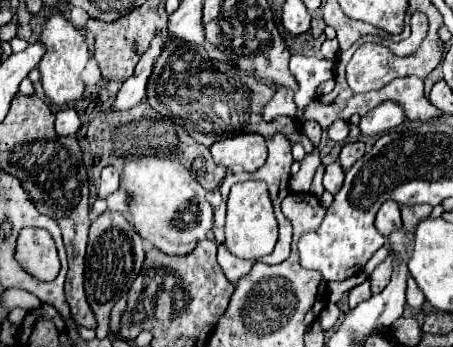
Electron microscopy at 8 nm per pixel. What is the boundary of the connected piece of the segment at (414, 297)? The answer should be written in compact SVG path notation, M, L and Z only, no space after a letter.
M409 276L409 280L407 280L407 304L413 306L413 308L419 308L423 302L425 302L423 292L421 292L419 286L415 284L415 280Z

